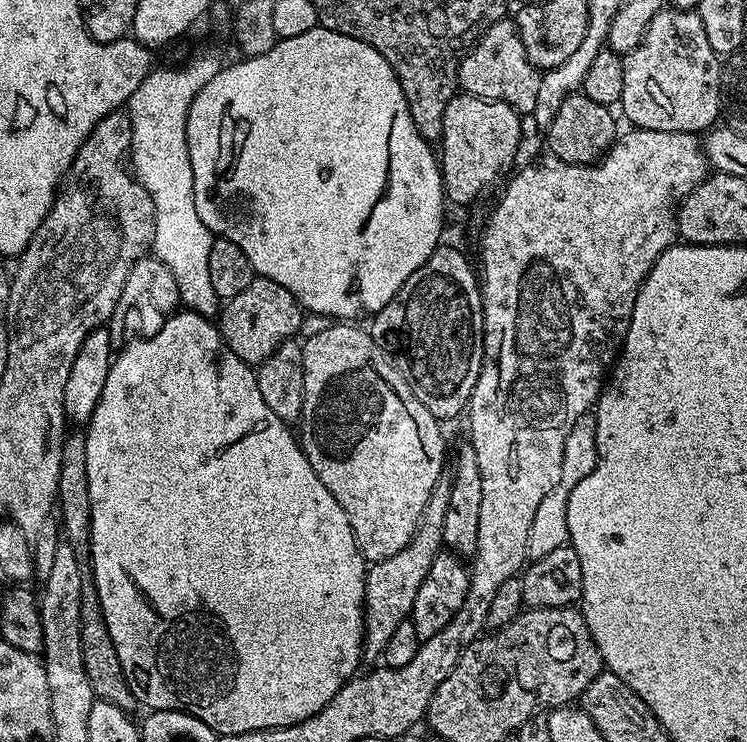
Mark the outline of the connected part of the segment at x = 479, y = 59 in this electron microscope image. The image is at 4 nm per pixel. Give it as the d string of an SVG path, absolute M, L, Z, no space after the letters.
M505 18L494 22L494 26L490 26L490 30L483 32L479 42L462 58L458 70L458 88L461 93L469 96L502 102L516 112L531 114L538 102L538 86L541 75L541 69L534 67L530 58L526 58L526 46L522 46L522 38L516 29L515 19Z

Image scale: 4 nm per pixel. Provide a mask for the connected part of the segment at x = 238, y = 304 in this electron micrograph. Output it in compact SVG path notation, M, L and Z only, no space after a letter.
M256 276L242 294L234 294L234 298L221 307L218 313L220 339L234 350L234 354L238 354L238 358L242 358L242 362L258 366L270 358L280 344L299 333L304 314L305 309L293 298L290 290L286 290L286 286L278 286L278 282L265 276Z

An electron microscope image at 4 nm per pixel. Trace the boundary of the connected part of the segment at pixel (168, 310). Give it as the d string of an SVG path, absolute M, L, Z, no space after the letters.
M149 254L134 262L134 270L130 270L130 278L126 278L126 286L122 286L122 294L118 298L118 306L110 321L113 345L125 343L126 335L139 334L141 337L153 336L171 316L181 307L178 294L178 282L174 282L174 274L166 270L166 266L154 254Z

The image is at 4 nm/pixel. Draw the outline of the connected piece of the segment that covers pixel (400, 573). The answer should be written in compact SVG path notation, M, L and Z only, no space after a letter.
M441 474L438 482L434 482L434 490L430 490L430 502L426 502L426 510L422 510L420 525L414 530L414 538L382 562L371 565L364 578L364 655L363 659L379 661L386 650L386 642L394 635L394 630L409 619L414 606L414 598L418 598L418 590L422 582L426 582L426 574L430 574L430 566L434 566L434 558L444 548L442 525L446 518L446 506L450 502L452 489L451 475Z

